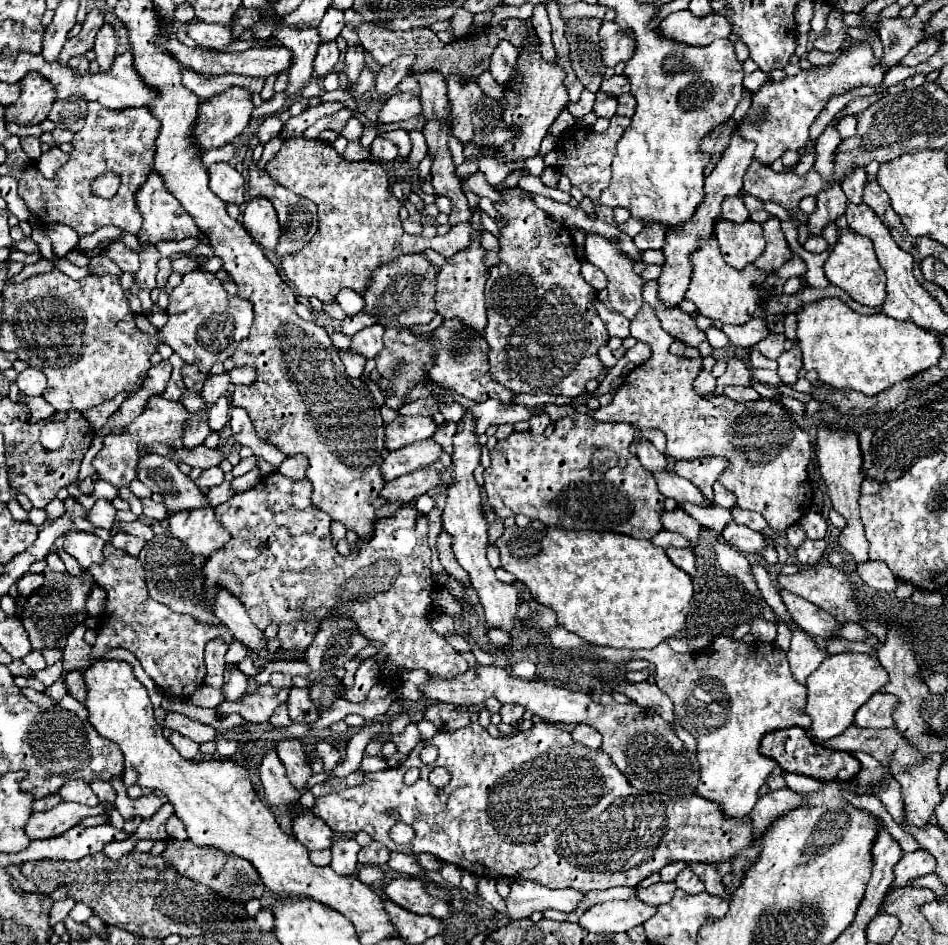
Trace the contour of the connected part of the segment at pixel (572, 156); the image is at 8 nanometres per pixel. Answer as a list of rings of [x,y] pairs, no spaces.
[[[615,114],[611,118],[611,126],[605,132],[593,132],[585,128],[577,128],[571,132],[565,132],[561,140],[555,142],[555,152],[557,152],[557,172],[567,174],[571,180],[571,186],[581,190],[583,196],[597,200],[601,190],[605,190],[611,182],[611,162],[615,156],[615,146],[621,138],[621,134],[631,126],[631,120],[625,116]]]

